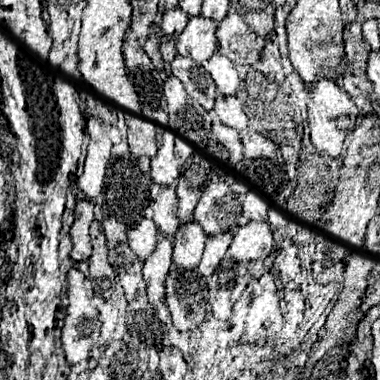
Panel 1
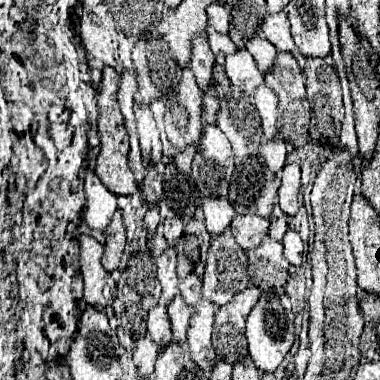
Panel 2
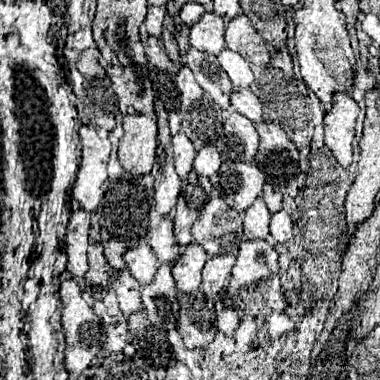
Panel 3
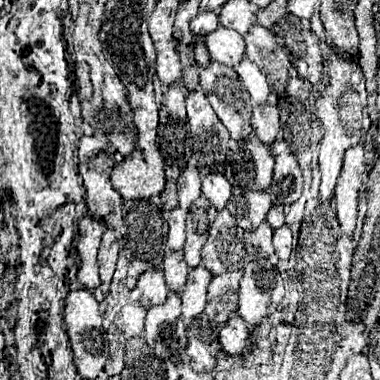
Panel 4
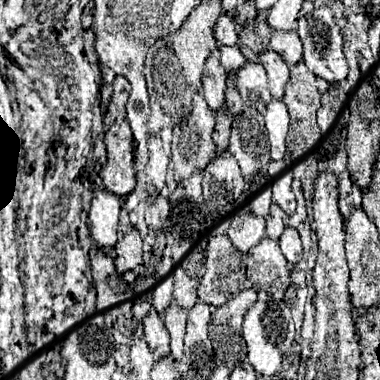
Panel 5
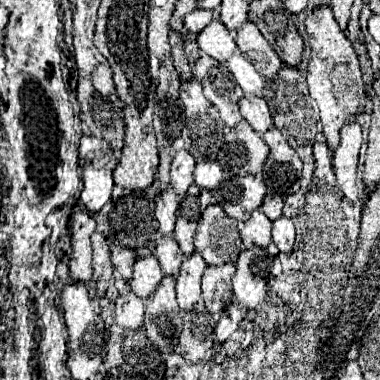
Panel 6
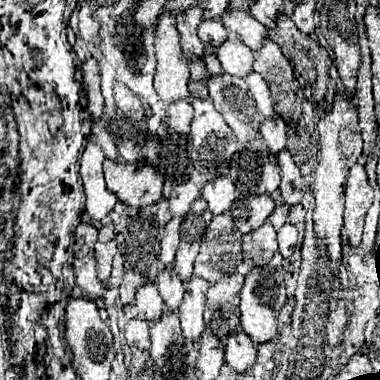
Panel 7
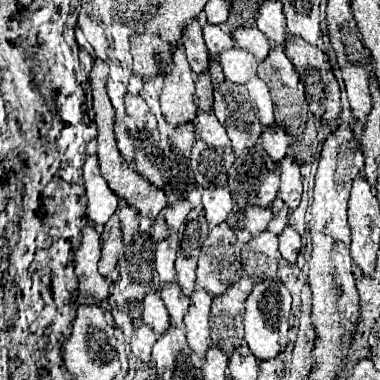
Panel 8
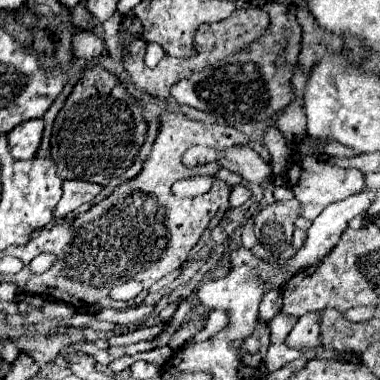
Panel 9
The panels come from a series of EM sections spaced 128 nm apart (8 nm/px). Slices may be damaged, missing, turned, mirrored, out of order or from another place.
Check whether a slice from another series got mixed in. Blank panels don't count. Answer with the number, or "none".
9

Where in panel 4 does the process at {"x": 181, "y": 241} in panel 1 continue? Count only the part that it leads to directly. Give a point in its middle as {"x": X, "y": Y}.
{"x": 194, "y": 299}

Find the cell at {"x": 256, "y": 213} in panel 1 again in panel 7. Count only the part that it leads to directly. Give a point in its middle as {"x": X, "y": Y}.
{"x": 259, "y": 247}

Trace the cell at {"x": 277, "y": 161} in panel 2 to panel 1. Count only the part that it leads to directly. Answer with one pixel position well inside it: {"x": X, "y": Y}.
{"x": 230, "y": 110}

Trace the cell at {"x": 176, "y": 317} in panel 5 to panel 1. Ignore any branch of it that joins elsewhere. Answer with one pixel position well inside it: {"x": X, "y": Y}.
{"x": 164, "y": 210}

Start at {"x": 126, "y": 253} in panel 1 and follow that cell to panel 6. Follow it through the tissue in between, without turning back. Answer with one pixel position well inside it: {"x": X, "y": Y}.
{"x": 130, "y": 308}

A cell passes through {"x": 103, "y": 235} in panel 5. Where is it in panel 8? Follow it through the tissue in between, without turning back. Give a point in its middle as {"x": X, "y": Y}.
{"x": 102, "y": 203}

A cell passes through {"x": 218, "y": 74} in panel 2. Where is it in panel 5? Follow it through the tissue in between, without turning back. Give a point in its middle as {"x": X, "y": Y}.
{"x": 234, "y": 104}

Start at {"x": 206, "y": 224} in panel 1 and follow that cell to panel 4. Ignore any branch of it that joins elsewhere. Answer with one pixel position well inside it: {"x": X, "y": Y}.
{"x": 226, "y": 251}

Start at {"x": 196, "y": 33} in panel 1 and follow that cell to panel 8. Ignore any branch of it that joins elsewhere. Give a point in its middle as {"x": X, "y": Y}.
{"x": 239, "y": 66}

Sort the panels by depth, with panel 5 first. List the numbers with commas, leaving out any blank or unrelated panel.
5, 2, 8, 7, 4, 6, 3, 1

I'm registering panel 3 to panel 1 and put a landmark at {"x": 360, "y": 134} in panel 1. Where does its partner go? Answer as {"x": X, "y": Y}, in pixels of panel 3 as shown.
{"x": 364, "y": 122}

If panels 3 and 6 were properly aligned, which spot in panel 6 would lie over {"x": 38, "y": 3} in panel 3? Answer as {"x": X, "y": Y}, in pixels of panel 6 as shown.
{"x": 37, "y": 6}

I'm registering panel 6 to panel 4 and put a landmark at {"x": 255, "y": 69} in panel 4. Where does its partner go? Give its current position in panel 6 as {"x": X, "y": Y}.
{"x": 253, "y": 72}

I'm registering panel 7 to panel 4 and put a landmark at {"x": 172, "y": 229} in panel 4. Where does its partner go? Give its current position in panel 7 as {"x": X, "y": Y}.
{"x": 166, "y": 228}

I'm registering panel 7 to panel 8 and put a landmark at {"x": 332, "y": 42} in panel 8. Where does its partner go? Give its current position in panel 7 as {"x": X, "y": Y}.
{"x": 332, "y": 40}

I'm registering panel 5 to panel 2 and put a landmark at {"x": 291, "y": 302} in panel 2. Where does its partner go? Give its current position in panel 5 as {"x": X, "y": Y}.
{"x": 286, "y": 297}

